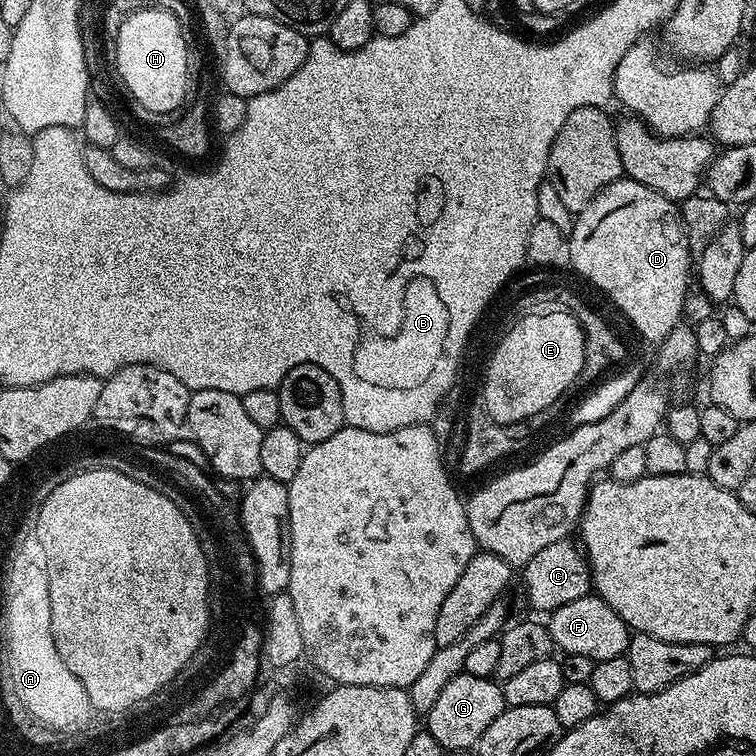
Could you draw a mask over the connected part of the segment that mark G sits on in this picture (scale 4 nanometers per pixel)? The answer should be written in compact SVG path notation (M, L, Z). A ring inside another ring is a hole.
M462 671L446 682L442 694L438 694L434 706L430 706L426 713L426 730L434 734L434 739L449 753L460 752L463 748L472 750L478 738L482 738L486 726L490 726L490 722L494 722L494 718L498 718L505 707L504 689L495 679L474 678L474 674Z

